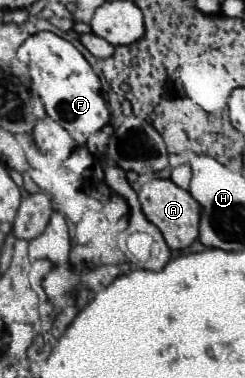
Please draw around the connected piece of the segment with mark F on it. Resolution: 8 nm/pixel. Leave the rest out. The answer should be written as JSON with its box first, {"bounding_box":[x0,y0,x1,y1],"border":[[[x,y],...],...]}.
{"bounding_box":[17,32,111,136],"border":[[[39,32],[23,42],[17,58],[29,66],[31,88],[41,96],[47,116],[69,134],[89,136],[111,124],[111,114],[101,94],[101,80],[71,42],[59,38],[53,32]]]}

